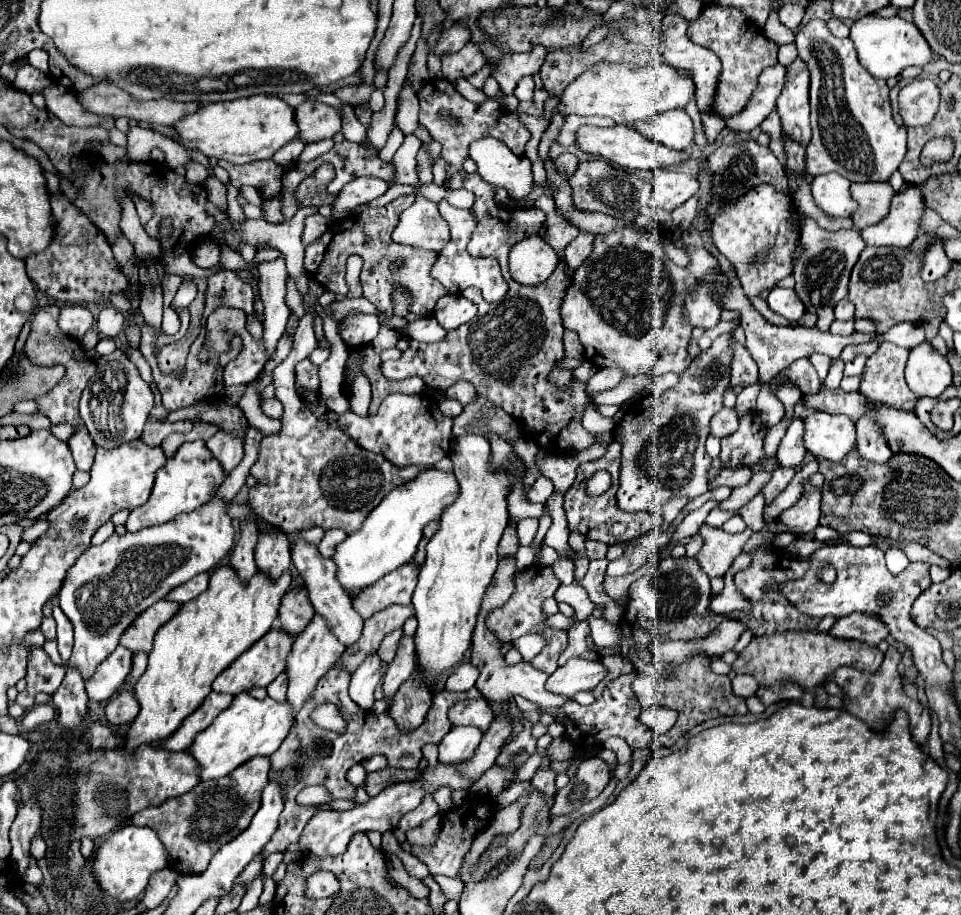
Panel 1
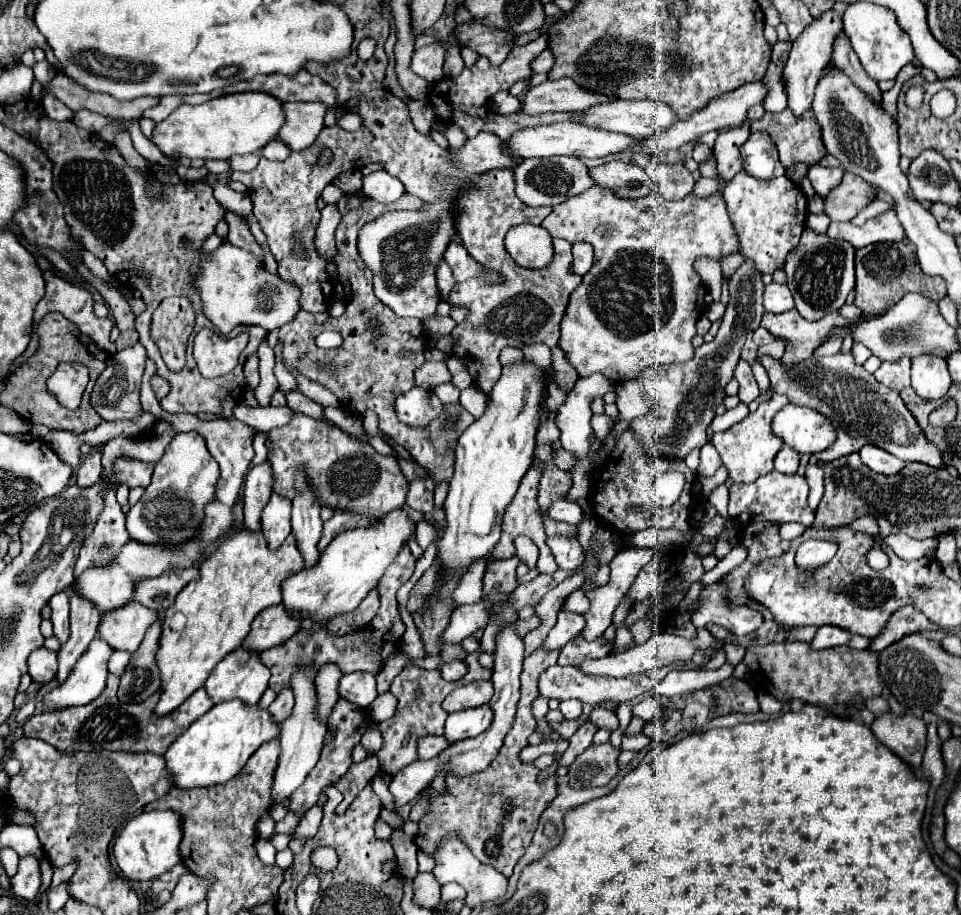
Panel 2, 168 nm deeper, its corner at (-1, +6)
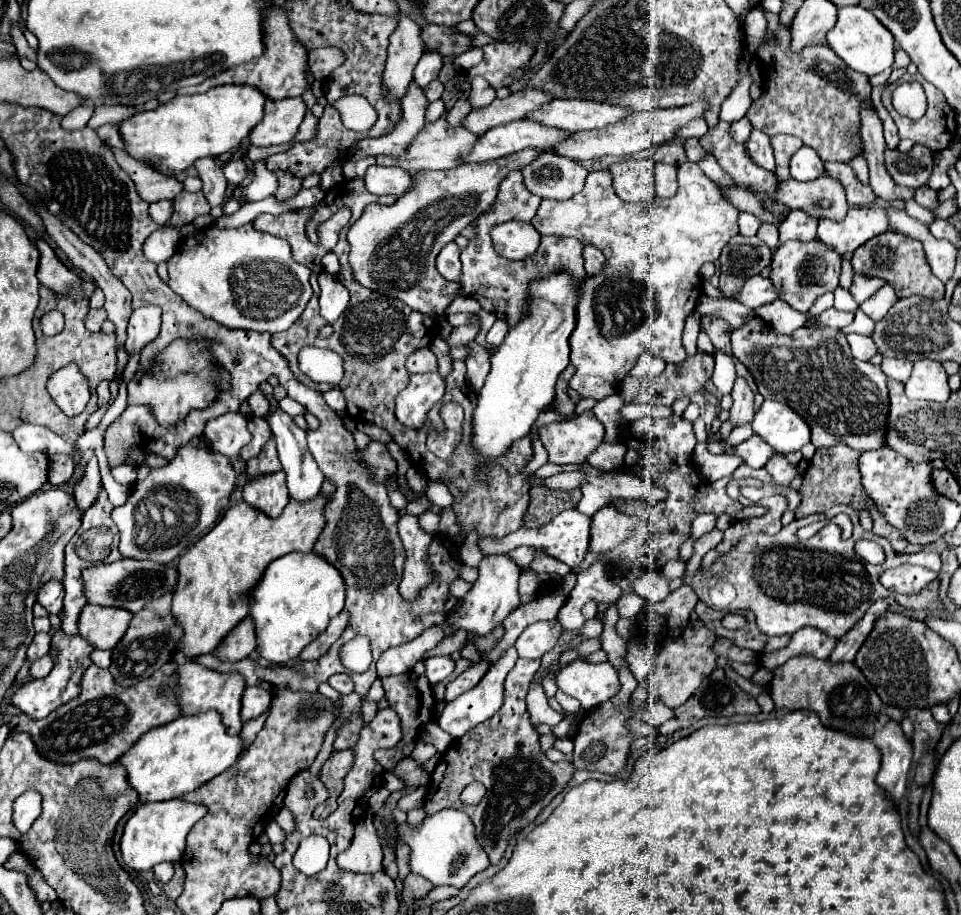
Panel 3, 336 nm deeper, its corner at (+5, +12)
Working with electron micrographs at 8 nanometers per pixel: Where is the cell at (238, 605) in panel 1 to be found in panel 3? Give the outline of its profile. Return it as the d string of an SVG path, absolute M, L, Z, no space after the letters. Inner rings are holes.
M320 496L308 504L292 504L290 500L276 520L252 510L246 502L228 508L222 520L178 560L172 616L182 628L182 638L176 644L176 652L182 652L190 660L212 654L224 636L246 618L250 592L258 586L268 564L288 552L312 548L316 536L320 536L320 528L324 528L324 516L320 516L324 504L326 500Z

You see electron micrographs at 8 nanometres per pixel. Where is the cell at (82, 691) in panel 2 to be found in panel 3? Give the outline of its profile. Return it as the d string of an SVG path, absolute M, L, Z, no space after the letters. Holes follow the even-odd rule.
M56 632L52 638L52 646L58 648L58 662L52 668L52 672L46 678L40 680L30 680L24 686L20 686L20 690L14 694L12 704L16 708L20 708L22 712L26 712L32 718L46 718L48 714L52 714L58 706L74 700L80 696L80 684L82 684L82 676L86 672L86 668L92 664L92 644L82 638L82 636L74 636L74 638L64 638L64 632Z

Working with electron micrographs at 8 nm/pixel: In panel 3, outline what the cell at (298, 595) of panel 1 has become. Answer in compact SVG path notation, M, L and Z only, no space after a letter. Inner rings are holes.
M246 616L216 648L216 654L222 660L242 660L256 650L256 644L258 640L254 632L254 622L250 616Z

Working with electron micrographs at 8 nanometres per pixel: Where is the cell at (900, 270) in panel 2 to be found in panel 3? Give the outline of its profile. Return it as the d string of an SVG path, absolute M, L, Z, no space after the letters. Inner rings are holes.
M884 232L872 240L868 240L866 244L862 244L854 256L852 256L852 266L856 274L864 274L864 276L878 276L884 278L894 290L896 296L912 296L912 294L920 294L924 298L944 298L944 284L930 272L930 266L926 262L924 250L922 250L922 242L896 234L896 232Z

